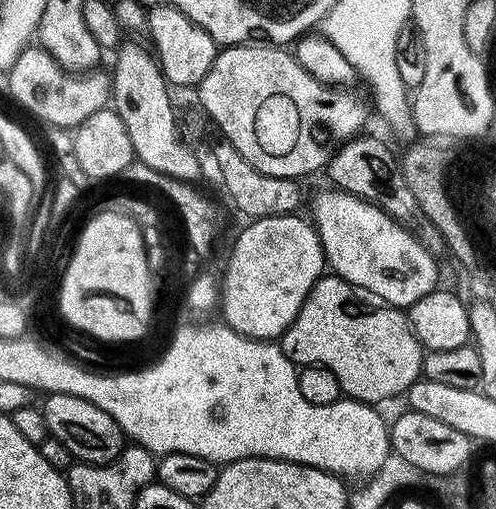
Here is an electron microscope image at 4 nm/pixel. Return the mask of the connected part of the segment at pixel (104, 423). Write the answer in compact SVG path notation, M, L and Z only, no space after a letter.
M68 394L46 395L45 403L41 406L44 422L50 437L61 440L65 448L69 448L72 459L81 462L91 462L95 466L104 466L106 462L112 462L123 450L125 435L122 428L97 404L89 400L81 400L81 396L69 396Z

